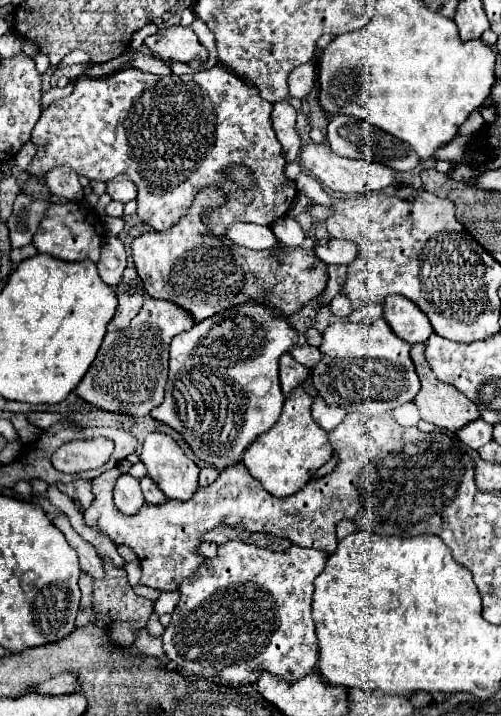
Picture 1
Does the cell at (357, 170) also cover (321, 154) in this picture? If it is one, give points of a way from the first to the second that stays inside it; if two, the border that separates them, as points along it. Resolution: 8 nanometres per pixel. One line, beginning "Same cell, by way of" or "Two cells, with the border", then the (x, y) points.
Same cell, by way of (352, 169)

